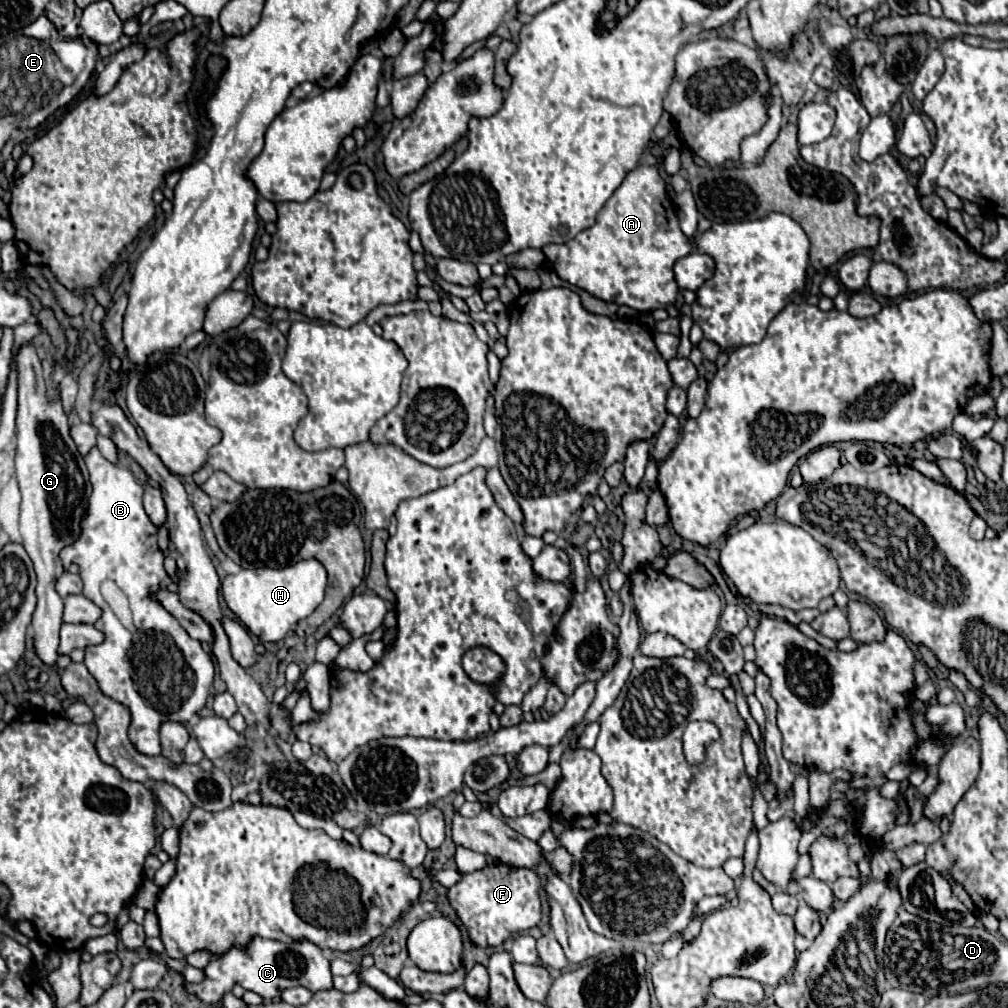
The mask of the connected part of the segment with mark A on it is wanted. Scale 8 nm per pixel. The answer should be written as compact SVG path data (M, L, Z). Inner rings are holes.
M637 166L625 176L623 184L601 208L601 212L597 214L597 222L591 228L579 232L567 244L547 244L541 248L541 252L561 280L589 292L591 296L603 302L629 306L637 312L655 312L659 308L667 310L675 304L679 286L675 282L673 266L677 258L693 252L693 242L679 228L675 206L667 196L667 184L661 178L659 170L655 166Z

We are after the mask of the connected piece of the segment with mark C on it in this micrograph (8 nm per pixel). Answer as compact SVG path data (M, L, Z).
M253 936L247 946L237 948L231 946L225 954L213 956L211 962L203 968L203 982L189 984L185 982L183 988L197 996L205 1004L221 1004L223 994L231 992L235 984L241 984L245 990L251 990L259 994L265 1002L273 1002L281 998L281 992L295 986L305 986L311 992L333 988L331 982L331 968L329 960L323 956L319 946L313 946L313 942L277 942L277 940L265 940L261 936Z

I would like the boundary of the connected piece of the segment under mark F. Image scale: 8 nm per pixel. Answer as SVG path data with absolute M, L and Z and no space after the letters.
M493 864L473 874L463 874L463 880L449 888L449 902L469 928L471 940L479 946L501 946L511 934L529 930L541 920L539 878L527 868Z

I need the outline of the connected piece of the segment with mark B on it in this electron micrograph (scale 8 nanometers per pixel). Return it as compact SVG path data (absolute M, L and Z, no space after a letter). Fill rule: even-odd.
M93 448L85 456L91 484L93 484L93 494L89 498L89 512L87 518L83 520L81 528L83 534L79 540L73 542L73 546L65 548L59 555L64 569L70 564L79 564L79 576L83 580L83 596L93 600L97 606L103 608L103 616L95 622L95 626L105 632L105 642L99 646L87 646L85 648L85 666L93 674L93 678L99 682L101 690L111 696L113 700L125 704L131 708L131 726L129 726L129 738L135 744L135 748L141 754L147 756L157 756L161 754L159 746L159 724L163 720L173 720L181 718L181 712L199 712L205 706L205 700L209 696L209 688L213 684L213 674L215 666L211 656L201 648L201 642L189 638L189 634L181 628L181 624L157 602L149 598L149 592L167 588L171 578L167 576L163 568L163 554L157 546L157 526L151 524L149 516L143 510L141 498L143 498L143 488L135 482L133 474L127 468L119 468L111 462L107 462L97 448ZM105 578L111 578L127 596L129 608L133 612L133 628L125 628L111 606L103 600L99 586Z

